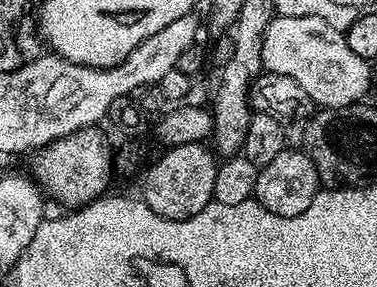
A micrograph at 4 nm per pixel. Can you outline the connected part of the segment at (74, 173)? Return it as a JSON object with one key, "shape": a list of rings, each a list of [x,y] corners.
{"shape":[[[97,126],[85,127],[33,152],[34,160],[28,168],[29,174],[37,180],[49,198],[51,195],[56,202],[70,207],[66,209],[81,209],[107,194],[106,186],[110,183],[112,159],[110,163],[110,151],[106,148],[106,139],[98,130]]]}

